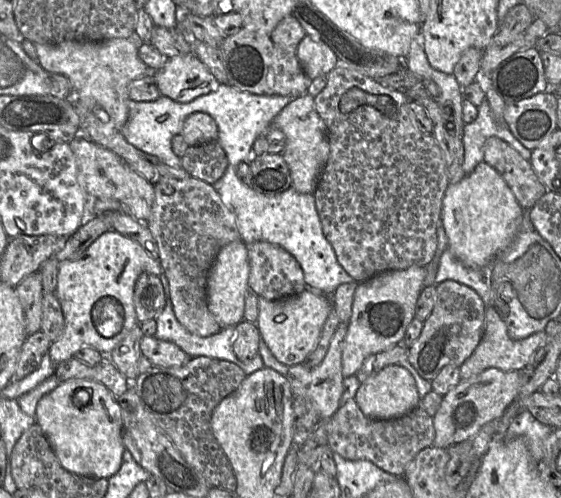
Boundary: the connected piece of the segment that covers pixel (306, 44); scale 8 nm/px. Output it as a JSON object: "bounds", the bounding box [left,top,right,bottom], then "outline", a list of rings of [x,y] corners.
{"bounds":[296,35,339,81],"outline":[[[307,35],[299,43],[296,55],[310,81],[328,75],[339,65],[339,60],[330,47]]]}

